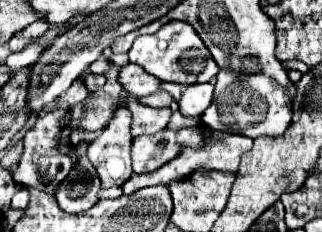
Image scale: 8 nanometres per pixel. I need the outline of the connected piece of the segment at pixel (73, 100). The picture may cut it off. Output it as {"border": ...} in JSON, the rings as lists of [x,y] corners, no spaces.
{"border":[[[77,79],[75,85],[71,85],[71,89],[69,89],[63,97],[59,97],[59,101],[67,101],[67,103],[73,107],[73,105],[77,105],[77,103],[83,103],[87,97],[89,97],[87,87],[83,85],[81,79]]]}

